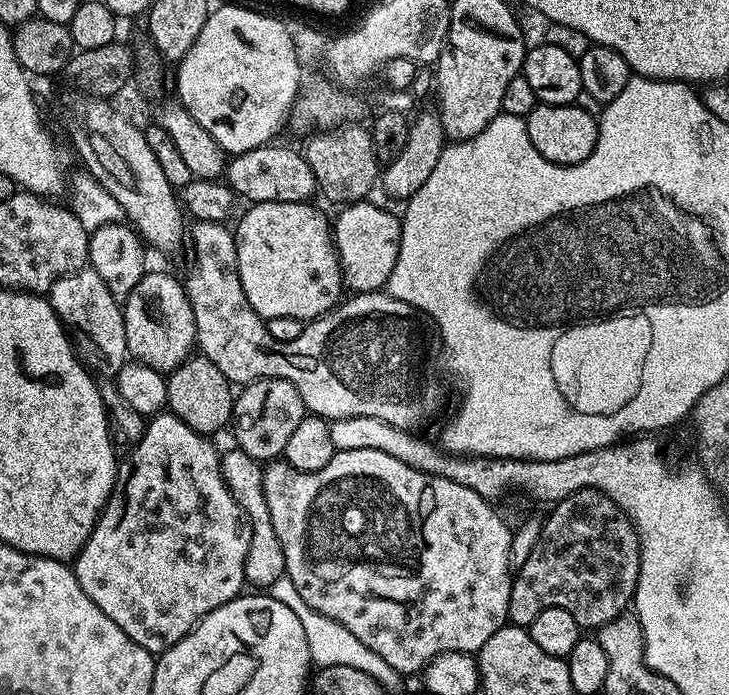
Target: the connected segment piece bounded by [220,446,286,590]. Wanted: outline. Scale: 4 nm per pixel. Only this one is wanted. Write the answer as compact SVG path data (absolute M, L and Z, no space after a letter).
M235 446L229 448L229 452L227 453L225 451L220 457L220 469L222 470L222 478L226 482L226 486L230 490L230 494L234 494L234 502L238 502L238 506L244 511L244 516L248 520L248 525L250 526L250 546L248 547L248 553L246 554L246 574L244 575L244 578L245 581L247 581L247 583L251 585L251 587L252 584L254 587L256 587L253 589L267 590L271 586L271 584L273 584L274 582L278 582L278 578L282 578L284 575L286 575L284 571L284 567L286 566L286 557L282 555L282 546L278 542L278 534L274 534L274 526L270 522L270 510L266 510L266 494L264 493L264 468L262 467L261 461L250 458L250 454L246 454L240 448L237 448Z

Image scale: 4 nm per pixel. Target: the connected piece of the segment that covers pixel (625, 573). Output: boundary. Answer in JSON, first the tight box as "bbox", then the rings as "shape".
{"bbox":[509,486,640,630],"shape":[[[595,486],[567,496],[553,508],[556,509],[549,514],[548,521],[543,521],[538,542],[534,550],[530,550],[530,558],[515,569],[510,590],[509,621],[516,626],[527,626],[542,614],[542,610],[565,608],[574,614],[574,622],[578,622],[581,629],[598,630],[614,618],[625,615],[633,603],[640,577],[640,535],[628,513]]]}

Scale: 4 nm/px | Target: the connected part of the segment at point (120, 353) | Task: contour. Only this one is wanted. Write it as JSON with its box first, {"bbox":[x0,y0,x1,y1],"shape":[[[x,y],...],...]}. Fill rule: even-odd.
{"bbox":[46,266,129,378],"shape":[[[90,266],[58,278],[52,291],[47,293],[46,300],[52,305],[60,321],[71,329],[70,339],[85,368],[97,377],[114,378],[120,373],[122,366],[129,363],[126,322],[121,301],[116,300],[110,290],[106,290],[106,282],[102,282],[102,278],[98,278],[98,274]]]}

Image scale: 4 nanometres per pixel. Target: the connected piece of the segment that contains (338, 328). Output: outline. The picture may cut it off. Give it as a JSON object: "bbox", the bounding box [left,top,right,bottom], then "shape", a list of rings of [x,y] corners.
{"bbox":[183,220,436,430],"shape":[[[196,220],[190,228],[190,248],[192,244],[192,273],[183,277],[184,292],[188,295],[194,310],[196,323],[196,343],[199,351],[233,385],[251,384],[261,376],[280,376],[294,382],[298,394],[302,394],[305,409],[313,416],[329,422],[338,418],[382,418],[384,424],[405,430],[416,430],[436,412],[436,400],[432,388],[420,377],[416,369],[416,352],[424,340],[430,324],[423,312],[414,306],[388,295],[387,291],[357,292],[349,295],[332,311],[319,316],[317,320],[305,323],[302,334],[294,342],[278,342],[270,338],[268,325],[250,306],[242,290],[238,274],[238,254],[236,237],[231,227],[214,220]]]}

